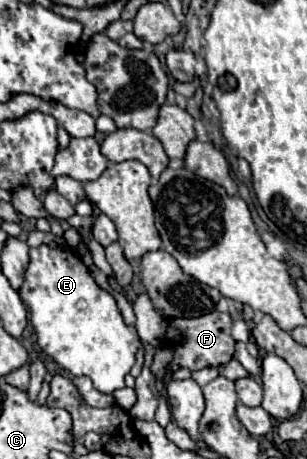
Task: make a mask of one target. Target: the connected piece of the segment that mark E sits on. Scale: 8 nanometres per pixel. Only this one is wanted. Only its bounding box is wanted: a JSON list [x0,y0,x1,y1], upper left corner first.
[19,244,141,392]

